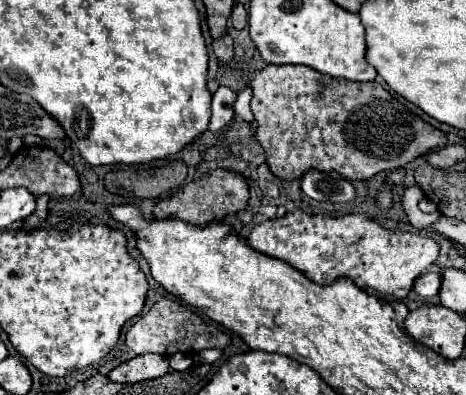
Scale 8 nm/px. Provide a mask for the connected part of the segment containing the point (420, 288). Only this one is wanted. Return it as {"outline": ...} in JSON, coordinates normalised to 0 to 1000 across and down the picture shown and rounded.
{"outline":[[[910,691],[906,701],[893,706],[888,737],[893,737],[901,752],[931,752],[931,747],[940,747],[944,722],[948,722],[944,691]]]}

